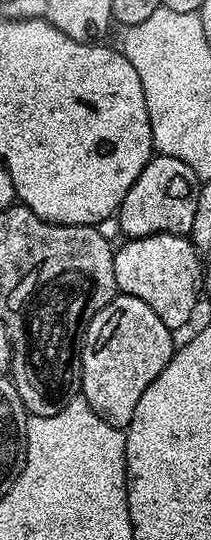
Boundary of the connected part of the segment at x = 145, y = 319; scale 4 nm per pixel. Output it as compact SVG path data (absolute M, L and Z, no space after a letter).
M116 294L105 299L101 304L104 305L93 316L91 313L87 317L82 328L82 335L78 340L80 388L84 391L81 392L83 399L88 401L89 406L102 419L110 422L114 427L124 430L132 420L138 398L146 392L146 386L168 365L174 351L174 343L172 344L174 332L173 329L166 326L166 322L162 322L162 318L158 318L158 314L142 298Z

